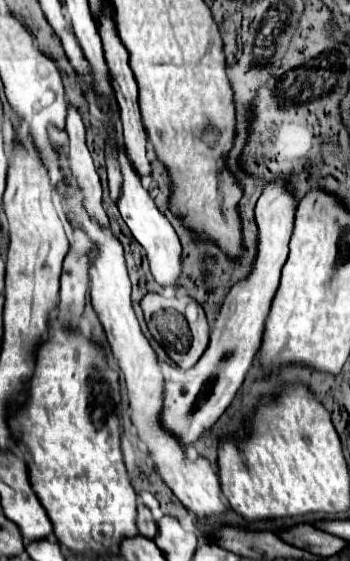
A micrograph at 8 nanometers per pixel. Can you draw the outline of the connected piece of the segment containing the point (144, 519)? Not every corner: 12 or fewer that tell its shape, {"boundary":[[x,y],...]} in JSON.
{"boundary":[[137,502],[137,528],[147,538],[155,538],[155,524],[149,508]]}

